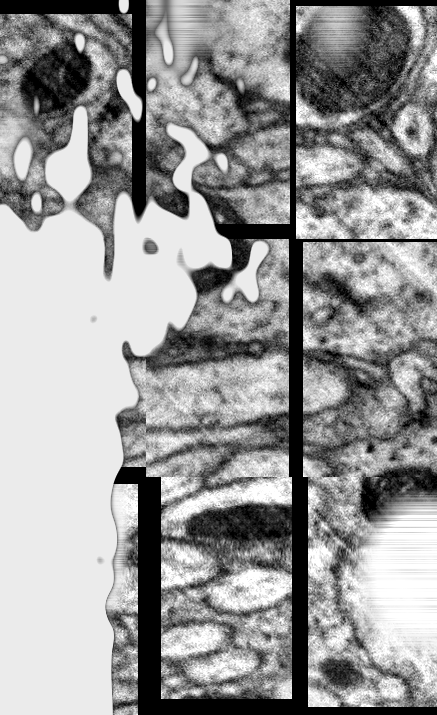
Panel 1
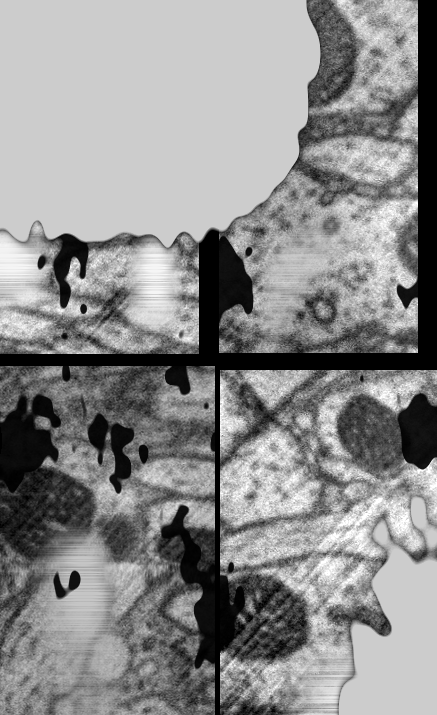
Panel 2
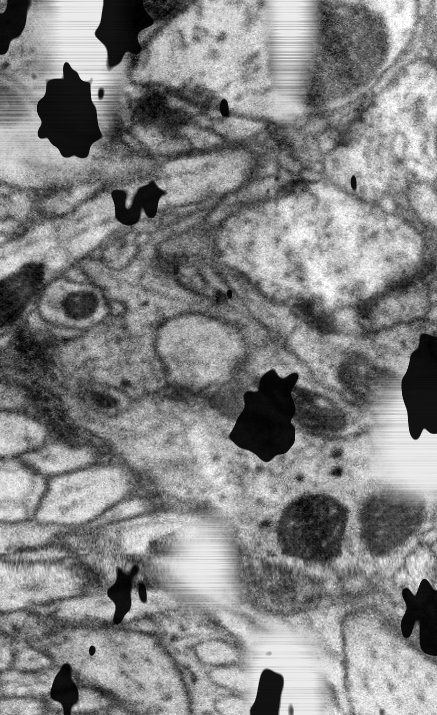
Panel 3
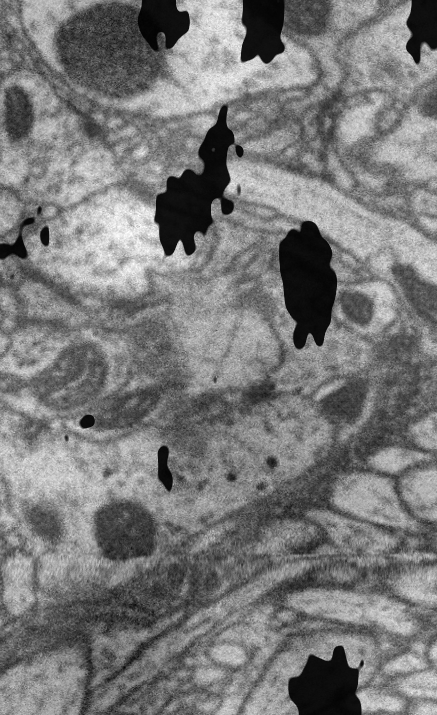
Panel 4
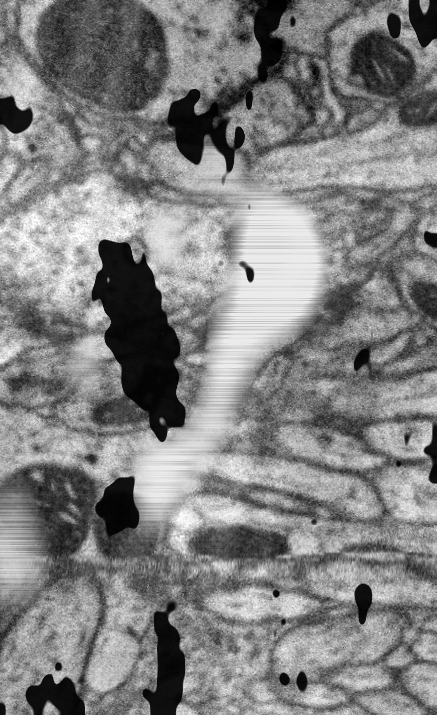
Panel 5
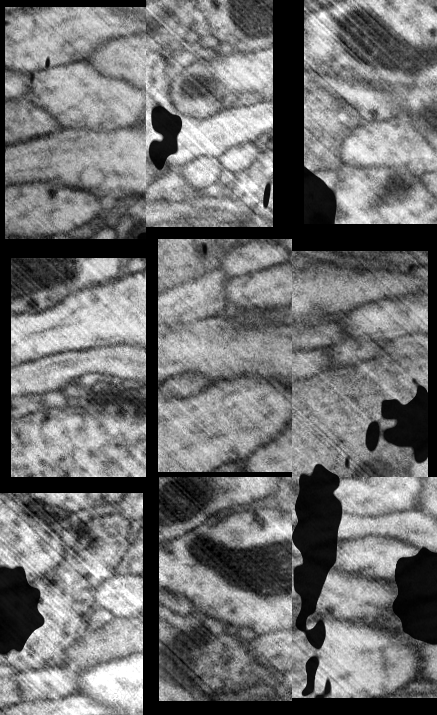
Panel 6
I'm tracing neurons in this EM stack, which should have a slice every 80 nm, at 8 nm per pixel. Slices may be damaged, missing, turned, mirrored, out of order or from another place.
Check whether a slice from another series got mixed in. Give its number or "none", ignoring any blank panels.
6

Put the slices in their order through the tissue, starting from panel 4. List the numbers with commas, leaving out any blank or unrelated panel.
4, 3, 5, 2, 1

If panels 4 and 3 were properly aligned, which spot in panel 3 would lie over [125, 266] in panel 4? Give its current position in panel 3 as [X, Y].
[311, 266]

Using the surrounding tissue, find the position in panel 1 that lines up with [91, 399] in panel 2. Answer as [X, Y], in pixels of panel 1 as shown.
[352, 395]

